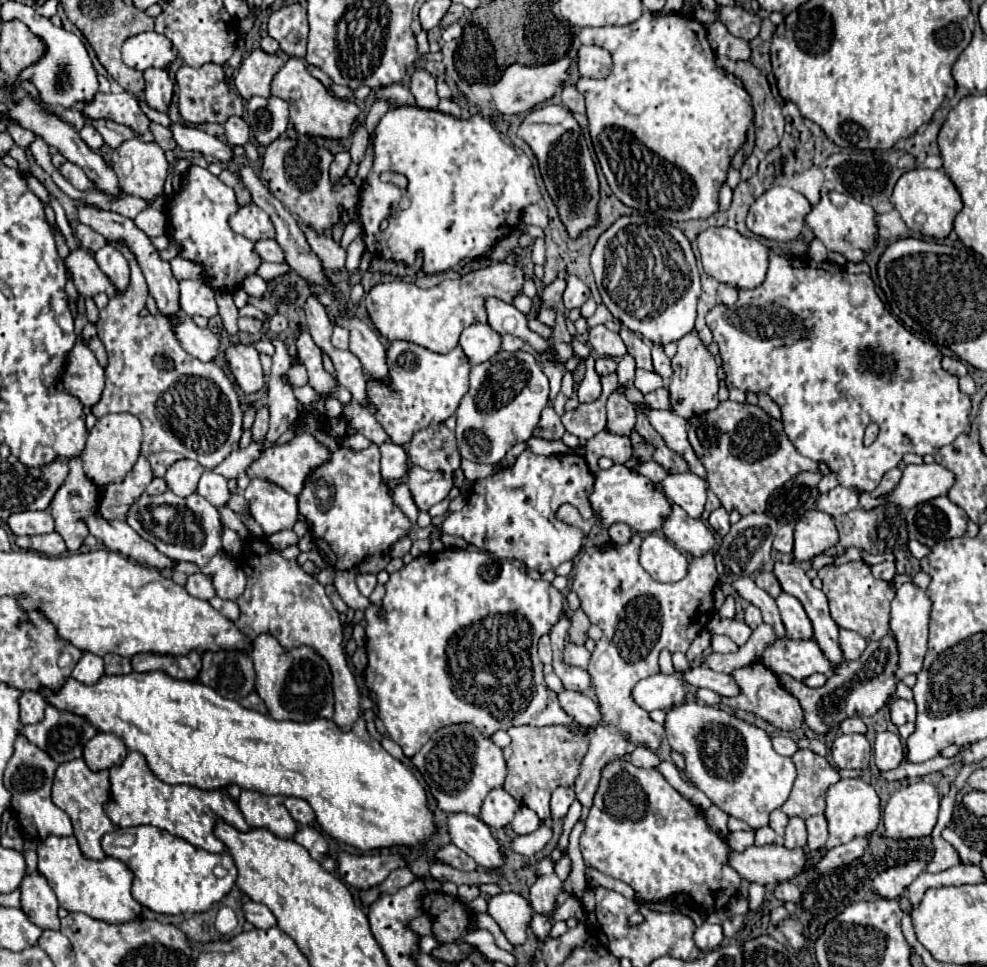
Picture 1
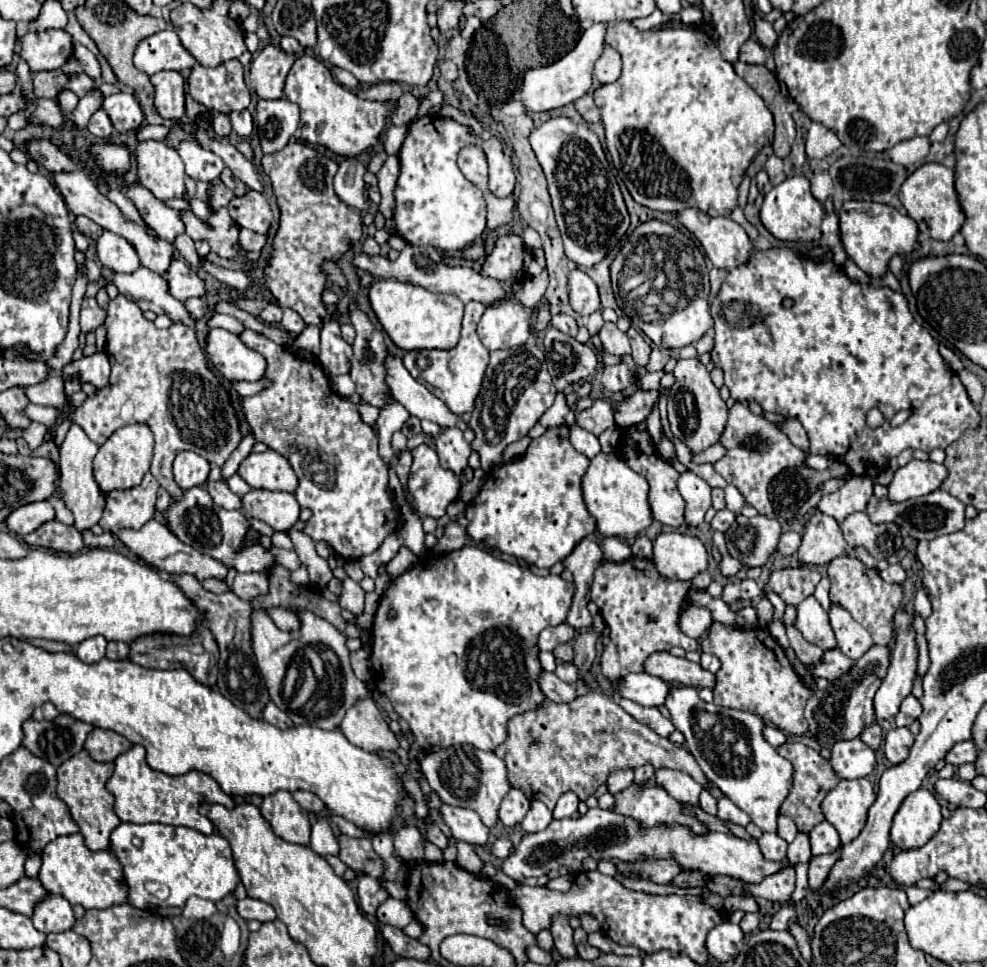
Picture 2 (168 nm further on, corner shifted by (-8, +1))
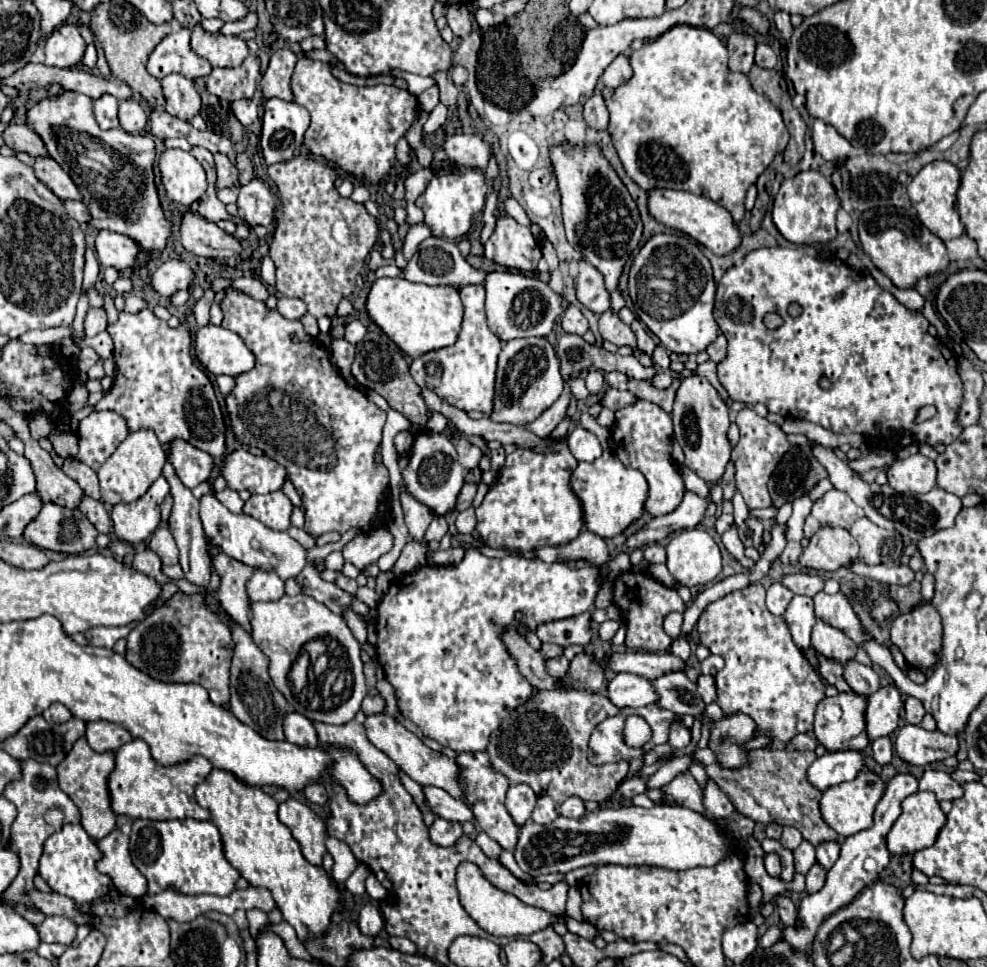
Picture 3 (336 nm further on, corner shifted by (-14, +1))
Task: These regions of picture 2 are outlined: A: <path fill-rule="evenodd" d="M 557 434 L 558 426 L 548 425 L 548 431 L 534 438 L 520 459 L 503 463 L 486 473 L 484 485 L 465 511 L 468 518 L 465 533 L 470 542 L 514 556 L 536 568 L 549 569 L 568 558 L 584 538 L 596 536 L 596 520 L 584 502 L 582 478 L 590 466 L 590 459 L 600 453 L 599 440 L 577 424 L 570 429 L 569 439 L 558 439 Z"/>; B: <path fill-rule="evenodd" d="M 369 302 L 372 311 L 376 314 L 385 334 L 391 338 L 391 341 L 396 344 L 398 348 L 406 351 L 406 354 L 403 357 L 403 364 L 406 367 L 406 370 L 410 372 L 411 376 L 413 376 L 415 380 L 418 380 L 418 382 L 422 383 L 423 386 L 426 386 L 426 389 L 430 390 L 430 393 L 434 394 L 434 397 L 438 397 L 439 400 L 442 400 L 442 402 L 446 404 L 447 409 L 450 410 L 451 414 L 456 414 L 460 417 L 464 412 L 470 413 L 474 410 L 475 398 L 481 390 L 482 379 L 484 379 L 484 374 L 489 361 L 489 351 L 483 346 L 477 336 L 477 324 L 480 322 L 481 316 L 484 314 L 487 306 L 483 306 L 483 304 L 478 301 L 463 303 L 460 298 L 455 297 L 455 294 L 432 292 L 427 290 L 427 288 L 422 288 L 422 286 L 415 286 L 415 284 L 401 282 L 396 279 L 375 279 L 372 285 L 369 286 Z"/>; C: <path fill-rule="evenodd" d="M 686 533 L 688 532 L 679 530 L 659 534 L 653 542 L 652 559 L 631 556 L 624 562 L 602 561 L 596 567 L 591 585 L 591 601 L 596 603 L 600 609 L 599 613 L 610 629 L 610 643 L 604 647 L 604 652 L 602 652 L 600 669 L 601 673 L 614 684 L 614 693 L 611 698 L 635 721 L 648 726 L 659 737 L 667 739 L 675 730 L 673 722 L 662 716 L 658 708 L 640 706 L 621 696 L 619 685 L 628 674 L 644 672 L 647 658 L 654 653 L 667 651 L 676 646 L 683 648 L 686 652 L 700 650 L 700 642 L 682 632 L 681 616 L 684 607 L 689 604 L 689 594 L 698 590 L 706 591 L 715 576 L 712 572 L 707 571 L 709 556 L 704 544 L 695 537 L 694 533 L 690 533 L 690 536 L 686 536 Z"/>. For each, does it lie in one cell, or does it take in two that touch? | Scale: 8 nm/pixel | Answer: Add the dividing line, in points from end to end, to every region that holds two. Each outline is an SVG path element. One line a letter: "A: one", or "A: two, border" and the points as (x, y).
A: two, border (569, 439), (569, 442), (589, 459)
B: two, border (465, 303), (460, 337), (453, 347), (450, 349), (421, 348), (406, 351)
C: two, border (652, 559), (655, 567), (665, 577), (670, 579), (690, 579), (700, 571), (706, 571)

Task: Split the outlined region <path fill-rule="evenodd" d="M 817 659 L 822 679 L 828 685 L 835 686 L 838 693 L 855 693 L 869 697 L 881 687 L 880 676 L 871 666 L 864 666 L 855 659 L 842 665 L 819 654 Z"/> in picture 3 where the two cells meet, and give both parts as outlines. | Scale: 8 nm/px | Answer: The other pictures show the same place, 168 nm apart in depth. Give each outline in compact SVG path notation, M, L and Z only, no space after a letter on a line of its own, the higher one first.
M819 654L817 659L820 663L819 673L822 679L828 682L828 685L835 686L838 693L853 693L852 688L844 678L844 666L842 664L833 662L833 660Z
M855 659L843 664L843 666L844 678L852 688L853 693L869 697L880 689L880 676L871 666L864 666Z

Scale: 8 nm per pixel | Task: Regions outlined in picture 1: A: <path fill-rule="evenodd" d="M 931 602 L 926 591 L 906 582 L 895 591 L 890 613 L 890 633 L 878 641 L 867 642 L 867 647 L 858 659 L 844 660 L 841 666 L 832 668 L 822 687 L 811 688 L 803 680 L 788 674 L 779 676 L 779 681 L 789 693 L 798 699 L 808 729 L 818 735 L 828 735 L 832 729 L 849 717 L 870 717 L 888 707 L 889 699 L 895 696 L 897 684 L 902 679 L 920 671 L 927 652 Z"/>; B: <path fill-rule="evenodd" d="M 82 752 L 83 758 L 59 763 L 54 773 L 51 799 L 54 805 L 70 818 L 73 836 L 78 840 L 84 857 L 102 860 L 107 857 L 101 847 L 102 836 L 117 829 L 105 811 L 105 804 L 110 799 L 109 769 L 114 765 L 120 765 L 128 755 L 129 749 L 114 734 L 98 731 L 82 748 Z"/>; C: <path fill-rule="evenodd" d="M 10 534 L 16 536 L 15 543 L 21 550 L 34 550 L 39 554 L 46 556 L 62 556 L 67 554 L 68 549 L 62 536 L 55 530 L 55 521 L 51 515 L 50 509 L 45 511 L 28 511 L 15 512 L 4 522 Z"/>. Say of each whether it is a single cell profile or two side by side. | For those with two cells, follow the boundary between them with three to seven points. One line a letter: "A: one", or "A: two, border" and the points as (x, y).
A: two, border (889, 634), (893, 637), (897, 646), (897, 664), (893, 673), (896, 684)
B: two, border (83, 758), (83, 761), (91, 770), (108, 770)
C: two, border (54, 530), (42, 534), (18, 535), (16, 537)

